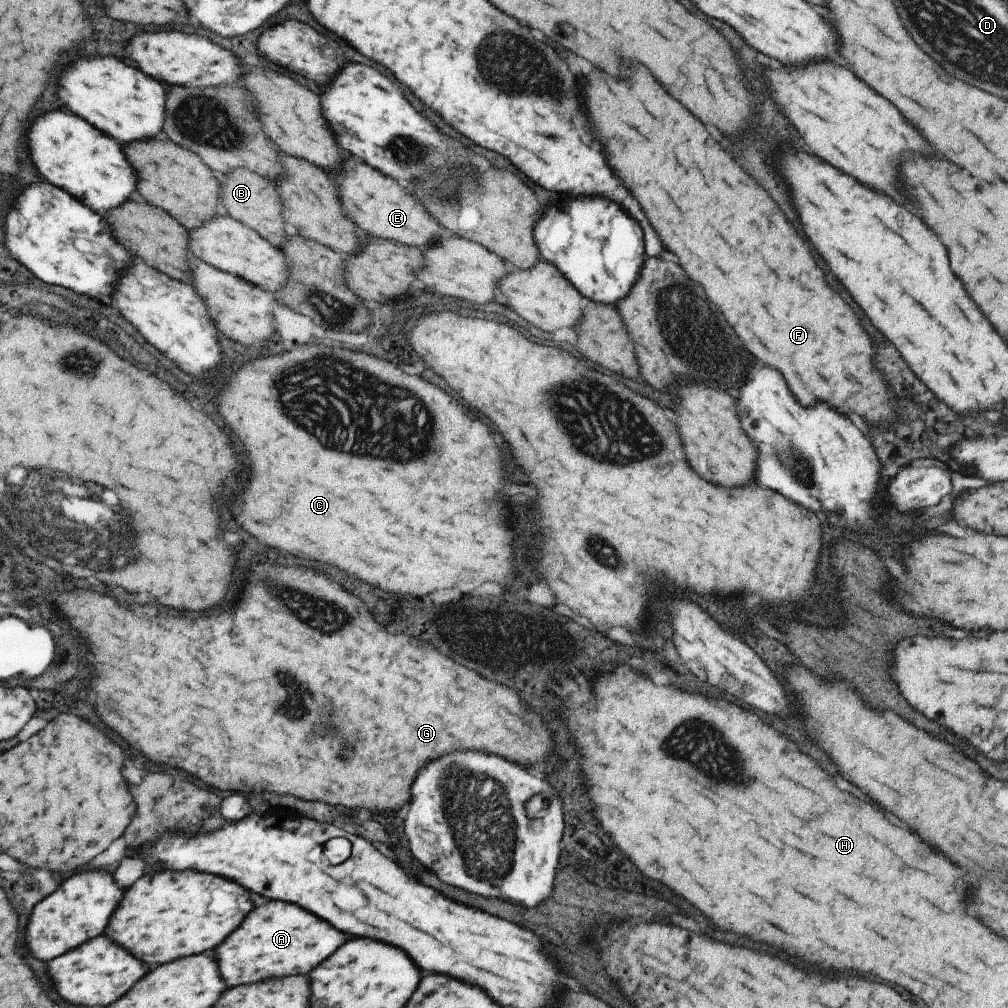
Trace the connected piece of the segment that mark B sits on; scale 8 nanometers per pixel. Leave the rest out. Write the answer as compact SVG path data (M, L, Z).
M233 168L227 174L216 175L219 179L219 188L221 188L218 204L222 213L242 222L269 244L281 249L285 236L288 234L288 227L281 218L281 200L272 181L268 181L247 168Z

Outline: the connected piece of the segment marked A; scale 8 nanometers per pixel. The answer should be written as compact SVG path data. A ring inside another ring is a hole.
M271 900L261 908L253 908L243 924L219 946L219 972L227 986L249 984L265 978L283 978L291 974L307 974L321 960L331 956L345 942L345 934L319 920L311 912ZM249 942L249 944L247 944Z

